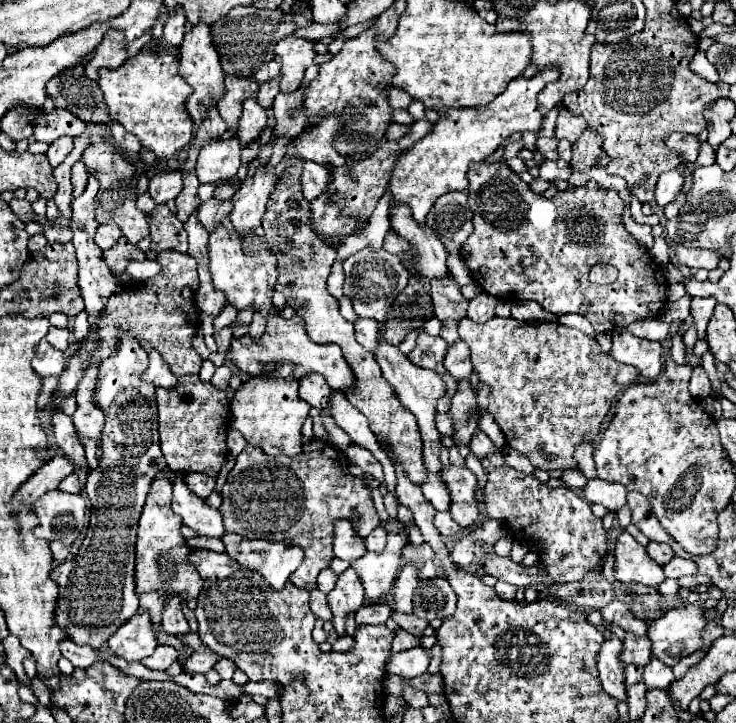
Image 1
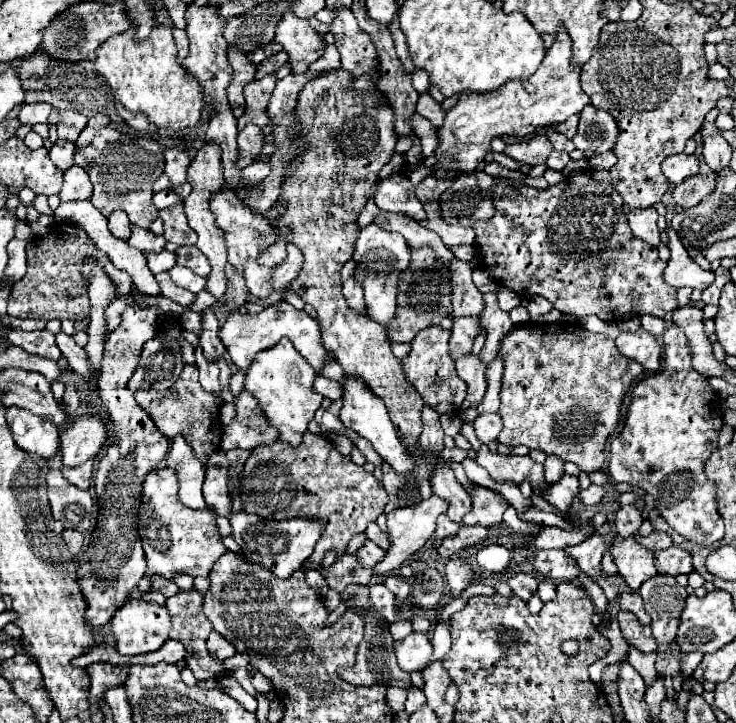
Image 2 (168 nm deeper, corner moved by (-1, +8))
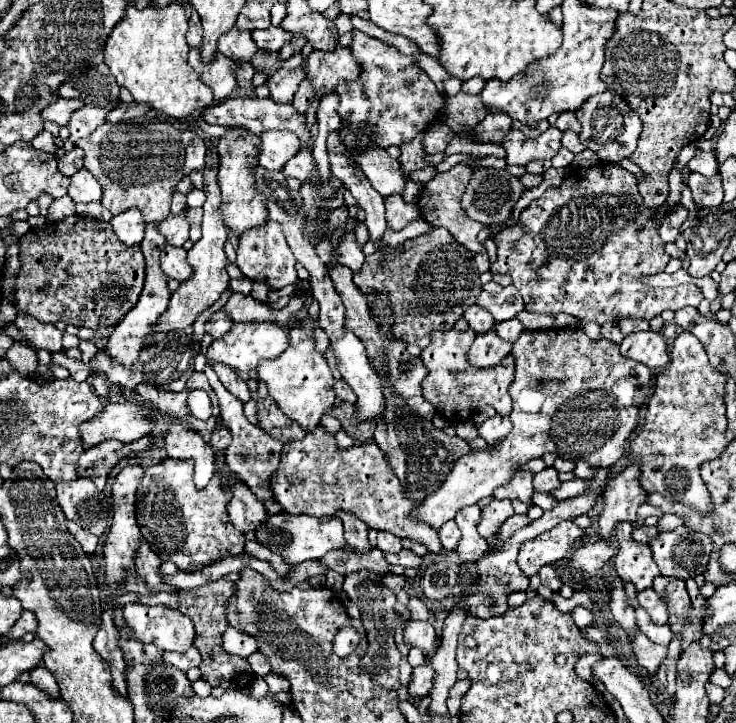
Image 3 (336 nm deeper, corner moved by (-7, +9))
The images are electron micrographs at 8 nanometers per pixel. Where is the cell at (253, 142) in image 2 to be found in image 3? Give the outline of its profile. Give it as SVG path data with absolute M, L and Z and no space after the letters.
M263 132L259 164L267 170L281 172L285 162L301 148L299 138L293 132Z

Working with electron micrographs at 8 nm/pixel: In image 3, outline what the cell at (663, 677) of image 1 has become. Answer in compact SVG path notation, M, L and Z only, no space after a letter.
M657 576L653 590L669 602L669 614L687 614L691 612L691 600L685 588L685 580L675 580L667 576Z

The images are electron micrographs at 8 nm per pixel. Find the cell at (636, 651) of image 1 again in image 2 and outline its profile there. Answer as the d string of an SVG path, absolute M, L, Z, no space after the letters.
M619 611L617 613L617 619L619 619L619 627L621 627L621 633L623 637L627 639L627 643L635 649L639 649L641 653L651 653L657 649L657 643L653 641L653 635L651 635L651 629L649 627L643 627L637 617L633 617L633 613L629 611Z

